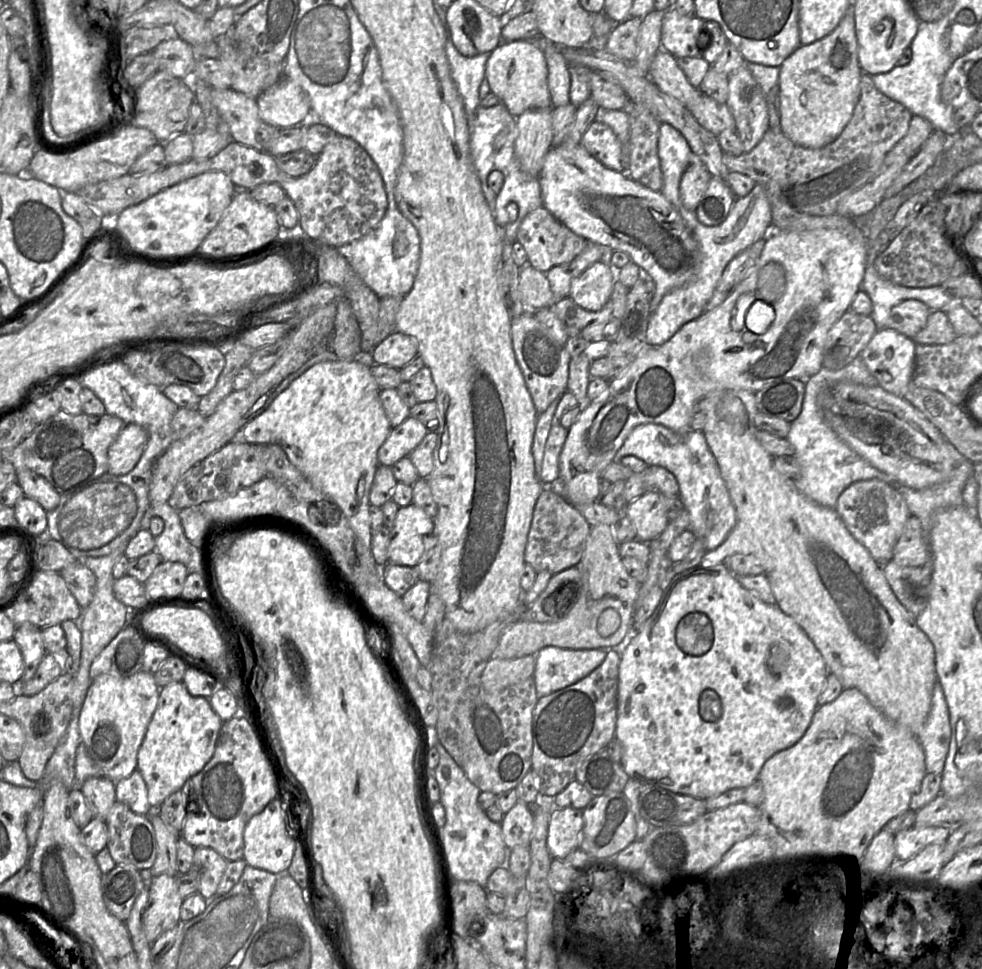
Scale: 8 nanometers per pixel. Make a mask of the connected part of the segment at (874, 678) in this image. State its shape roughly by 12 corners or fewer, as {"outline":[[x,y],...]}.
{"outline":[[755,392],[703,434],[755,556],[828,673],[917,736],[934,645],[836,509],[775,469]]}

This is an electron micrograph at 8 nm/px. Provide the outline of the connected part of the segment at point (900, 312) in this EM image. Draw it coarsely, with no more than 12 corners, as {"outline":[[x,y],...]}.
{"outline":[[905,299],[891,309],[885,328],[912,339],[926,325],[924,302]]}

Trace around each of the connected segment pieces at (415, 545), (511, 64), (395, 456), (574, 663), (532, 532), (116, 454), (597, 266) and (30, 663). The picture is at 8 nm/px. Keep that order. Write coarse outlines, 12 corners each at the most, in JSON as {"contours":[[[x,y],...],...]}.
{"contours":[[[411,503],[390,531],[391,564],[416,566],[434,519]],[[533,40],[501,43],[490,90],[517,117],[552,107],[548,68]],[[414,417],[392,428],[377,452],[391,467],[408,457],[428,429]],[[555,646],[536,654],[539,698],[582,680],[615,649]],[[545,489],[534,508],[525,563],[552,575],[577,566],[591,526]],[[127,424],[108,450],[108,473],[131,471],[148,442]],[[597,261],[573,278],[568,297],[599,311],[613,284],[610,267]],[[17,626],[13,641],[23,657],[20,683],[33,678],[45,656],[42,629]]]}

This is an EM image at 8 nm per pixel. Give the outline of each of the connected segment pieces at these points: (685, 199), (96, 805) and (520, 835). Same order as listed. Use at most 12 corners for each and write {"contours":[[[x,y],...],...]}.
{"contours":[[[702,162],[687,167],[679,185],[687,210],[696,210],[712,175]],[[91,777],[81,786],[93,818],[106,819],[116,802],[115,782]],[[520,800],[501,822],[508,850],[529,846],[532,807]]]}

